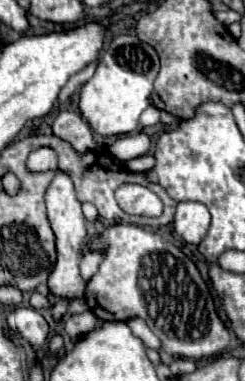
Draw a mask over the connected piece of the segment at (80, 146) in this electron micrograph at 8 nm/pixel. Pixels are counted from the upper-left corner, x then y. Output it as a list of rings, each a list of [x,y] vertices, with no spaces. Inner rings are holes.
[[[61,109],[51,125],[53,135],[67,141],[77,153],[87,153],[87,151],[95,151],[95,139],[93,133],[87,125],[87,121],[73,111]]]

